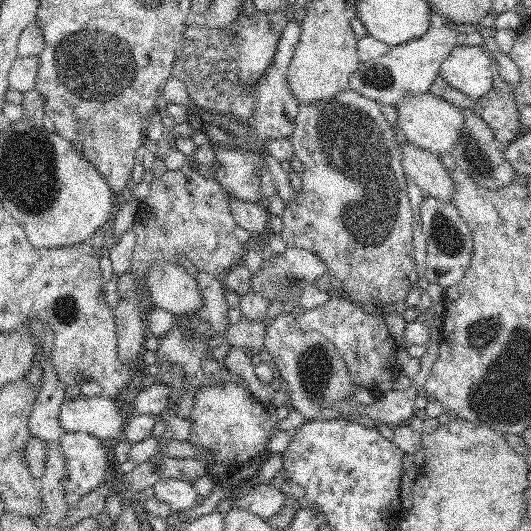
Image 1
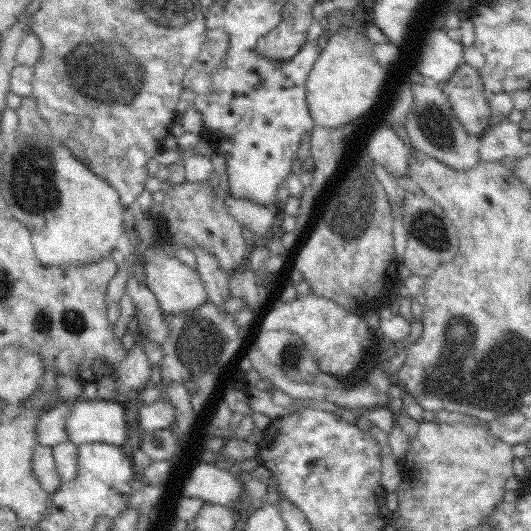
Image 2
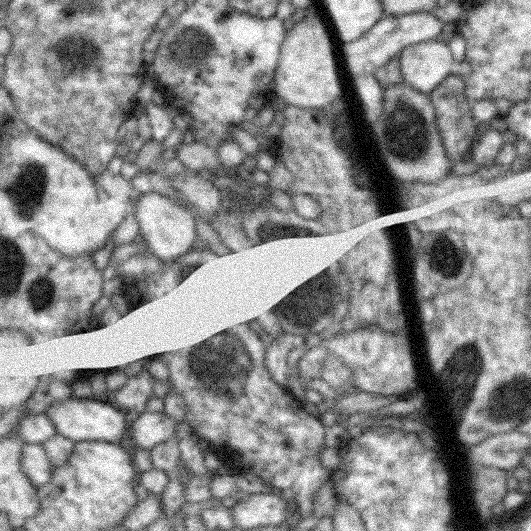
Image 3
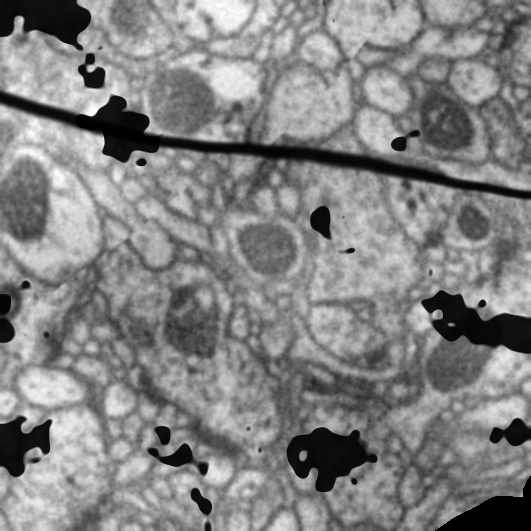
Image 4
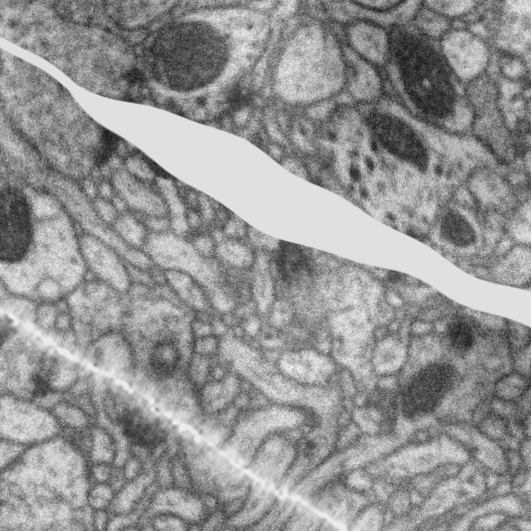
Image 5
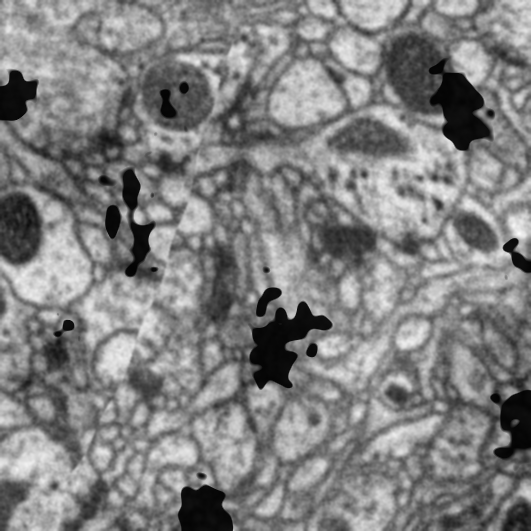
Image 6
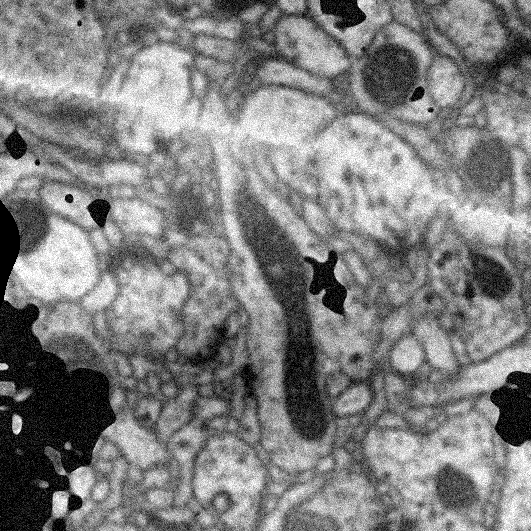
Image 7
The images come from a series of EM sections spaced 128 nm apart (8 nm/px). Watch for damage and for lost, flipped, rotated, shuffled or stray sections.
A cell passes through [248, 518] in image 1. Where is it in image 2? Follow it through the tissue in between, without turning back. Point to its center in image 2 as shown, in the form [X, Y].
[213, 520]

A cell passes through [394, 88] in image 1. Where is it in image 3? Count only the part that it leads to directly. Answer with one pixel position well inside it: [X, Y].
[389, 36]

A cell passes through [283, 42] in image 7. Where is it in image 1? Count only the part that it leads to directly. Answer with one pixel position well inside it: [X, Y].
[425, 121]

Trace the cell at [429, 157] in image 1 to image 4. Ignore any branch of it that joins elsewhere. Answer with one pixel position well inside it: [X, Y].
[374, 130]

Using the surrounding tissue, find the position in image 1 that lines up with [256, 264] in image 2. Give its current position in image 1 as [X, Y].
[239, 256]

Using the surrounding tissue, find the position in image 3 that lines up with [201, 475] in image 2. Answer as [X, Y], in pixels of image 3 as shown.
[273, 507]

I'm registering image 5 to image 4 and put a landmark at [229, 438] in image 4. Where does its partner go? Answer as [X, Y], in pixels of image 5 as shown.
[218, 482]

